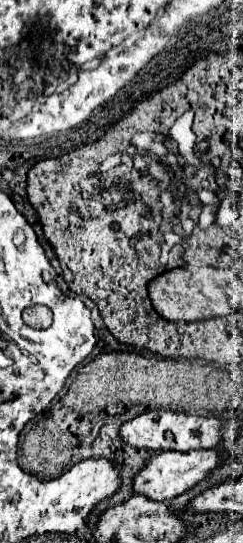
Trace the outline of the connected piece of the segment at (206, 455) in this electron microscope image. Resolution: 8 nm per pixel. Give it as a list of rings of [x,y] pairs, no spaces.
[[[193,449],[193,451],[185,451],[185,453],[163,451],[159,455],[151,457],[147,467],[143,471],[139,471],[133,487],[135,487],[135,493],[139,493],[139,495],[151,497],[155,501],[169,501],[169,499],[179,497],[185,491],[193,489],[213,469],[221,467],[221,463],[223,463],[223,457],[221,457],[221,451],[217,451],[217,449]]]

